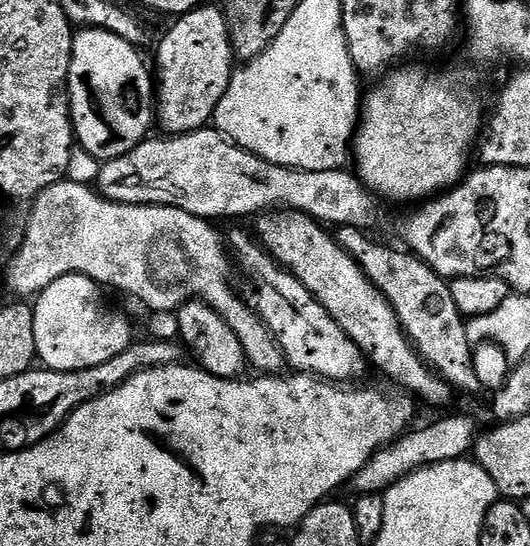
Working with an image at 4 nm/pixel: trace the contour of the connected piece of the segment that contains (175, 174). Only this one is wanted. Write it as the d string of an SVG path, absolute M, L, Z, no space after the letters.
M202 129L186 135L160 138L150 137L135 149L131 149L131 153L123 153L123 157L104 160L95 184L101 196L112 203L126 203L136 207L183 209L183 213L191 213L195 217L210 221L241 219L244 215L256 217L270 209L286 209L303 213L333 229L354 227L369 233L381 219L382 200L374 195L352 170L295 169L275 165L271 161L263 161L263 157L255 153L244 151L216 129Z

